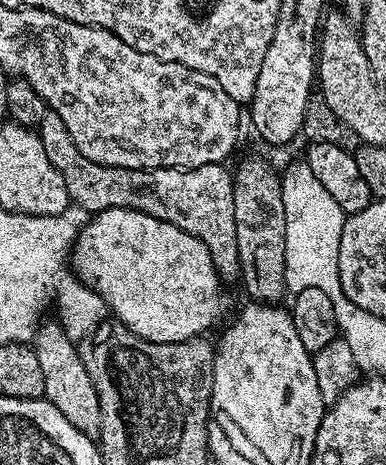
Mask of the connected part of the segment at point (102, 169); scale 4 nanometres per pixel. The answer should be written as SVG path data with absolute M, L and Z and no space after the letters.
M51 111L42 119L38 132L50 163L58 167L66 183L71 204L82 206L90 215L104 209L133 209L174 223L174 227L194 235L210 251L221 282L228 283L241 276L238 231L234 227L233 174L229 170L227 173L223 164L197 169L119 169L99 165L78 151L74 139L70 139L70 131L66 131L66 123Z

